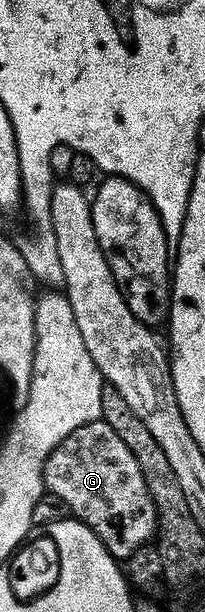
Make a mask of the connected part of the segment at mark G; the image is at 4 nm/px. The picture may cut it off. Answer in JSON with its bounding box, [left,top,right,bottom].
[44,418,157,562]

